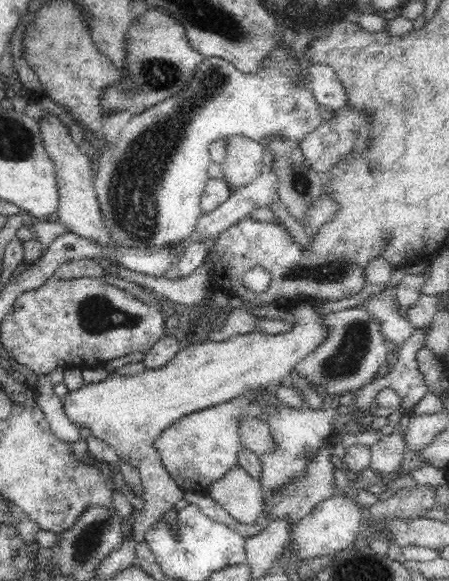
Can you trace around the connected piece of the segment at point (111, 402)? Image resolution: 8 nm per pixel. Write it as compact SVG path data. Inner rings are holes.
M303 303L291 307L290 312L294 315L296 325L287 333L271 335L256 329L245 335L238 335L226 341L206 341L198 346L192 346L187 350L180 350L178 355L161 369L145 369L138 375L132 376L123 371L114 372L106 379L98 383L83 384L76 390L68 391L62 401L62 411L70 423L74 423L78 430L88 428L91 435L105 442L114 450L120 461L128 463L130 469L134 467L138 471L141 487L143 488L143 504L136 520L132 521L133 538L144 541L145 534L154 524L161 524L163 516L179 500L184 498L184 491L175 483L175 480L166 470L163 460L155 444L155 440L171 424L188 416L192 412L198 412L202 408L208 408L217 404L230 402L236 397L256 389L266 389L283 383L287 375L300 362L313 352L322 340L326 340L326 325L322 323L322 315L317 314L311 308L311 303Z

